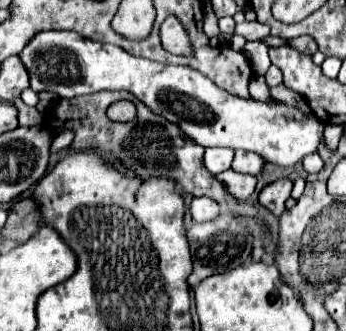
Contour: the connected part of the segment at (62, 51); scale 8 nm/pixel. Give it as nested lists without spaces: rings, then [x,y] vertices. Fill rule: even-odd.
[[[39,31],[19,53],[21,63],[25,65],[29,79],[31,79],[31,89],[33,91],[53,91],[59,97],[79,97],[79,95],[89,95],[97,93],[103,89],[109,91],[131,91],[139,101],[143,101],[151,111],[161,113],[167,117],[167,121],[175,121],[195,143],[201,147],[229,147],[229,149],[243,149],[243,151],[253,151],[265,161],[279,165],[279,167],[293,167],[297,165],[305,155],[313,153],[321,141],[323,135],[323,123],[317,121],[313,115],[303,115],[297,107],[289,107],[283,103],[265,103],[257,101],[253,97],[239,97],[231,95],[223,89],[219,89],[211,79],[201,75],[199,71],[191,67],[181,67],[181,65],[167,65],[167,63],[157,63],[149,59],[139,59],[129,55],[127,51],[119,49],[117,45],[111,43],[97,43],[87,37],[81,37],[75,31]]]

